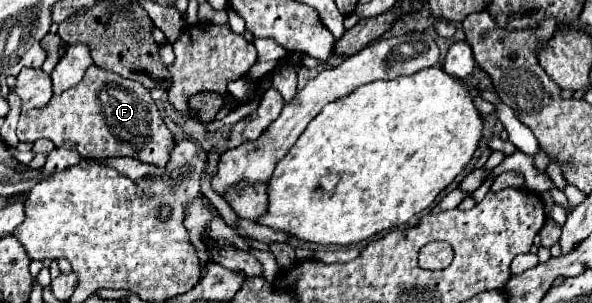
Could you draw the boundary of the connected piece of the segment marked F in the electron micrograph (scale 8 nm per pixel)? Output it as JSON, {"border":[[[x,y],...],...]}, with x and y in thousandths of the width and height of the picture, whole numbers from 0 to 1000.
{"border":[[[154,215],[127,287],[90,314],[73,360],[39,373],[29,413],[29,452],[32,465],[52,472],[86,459],[93,485],[130,498],[137,518],[154,525],[218,512],[272,558],[282,545],[296,485],[296,459],[258,340],[252,294],[164,215]]]}

